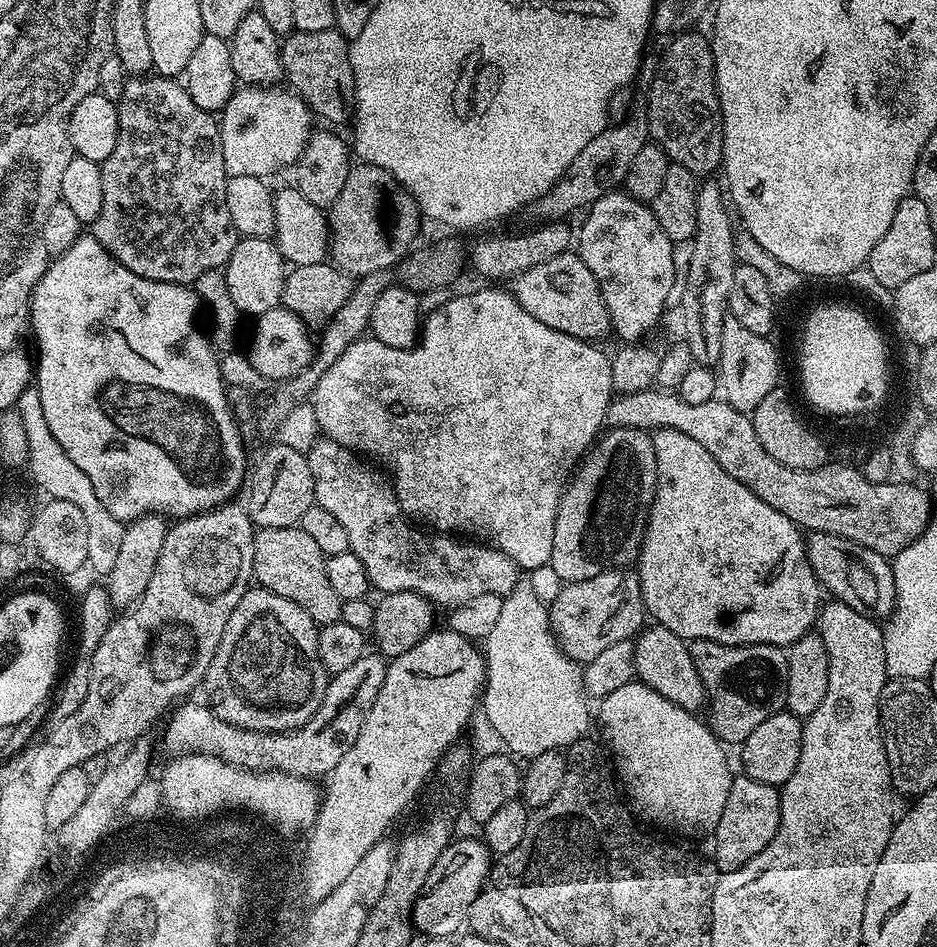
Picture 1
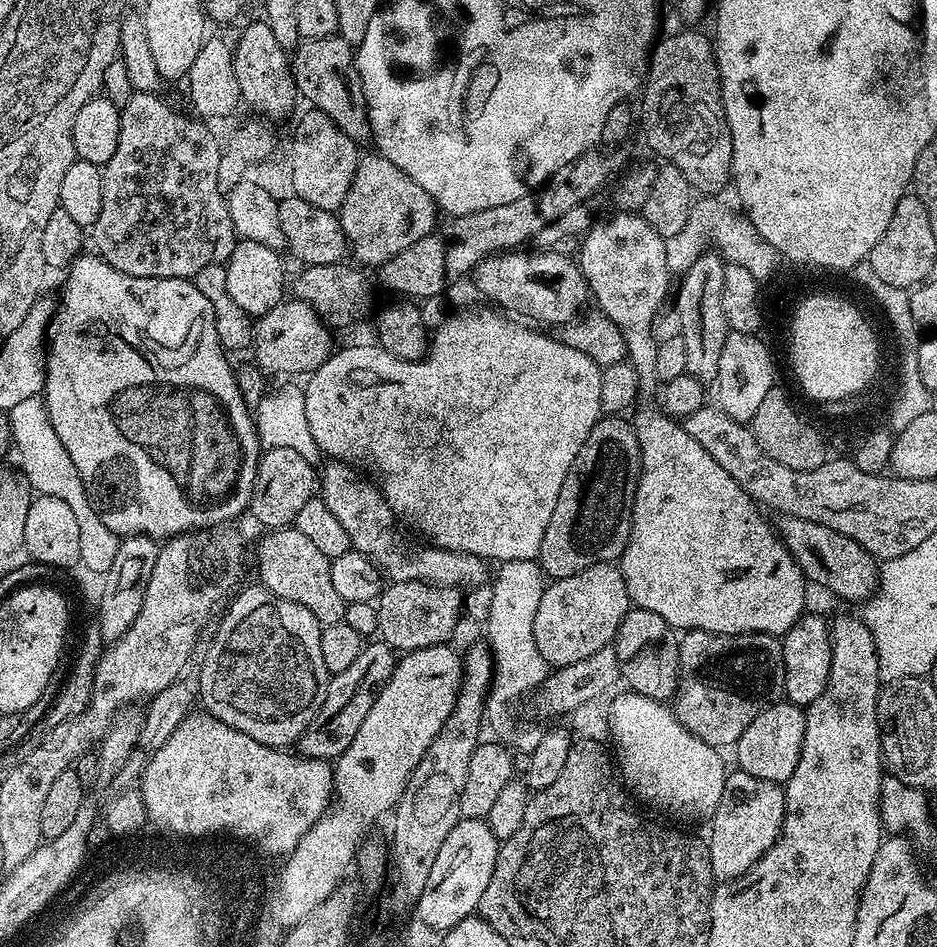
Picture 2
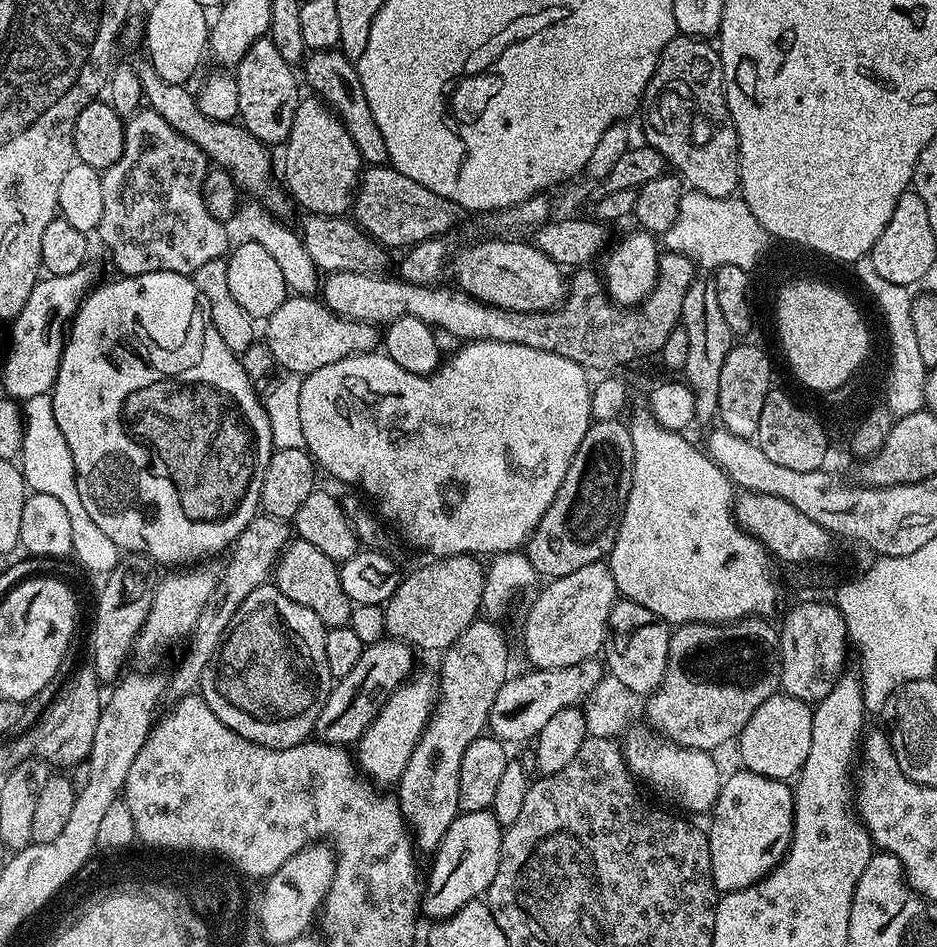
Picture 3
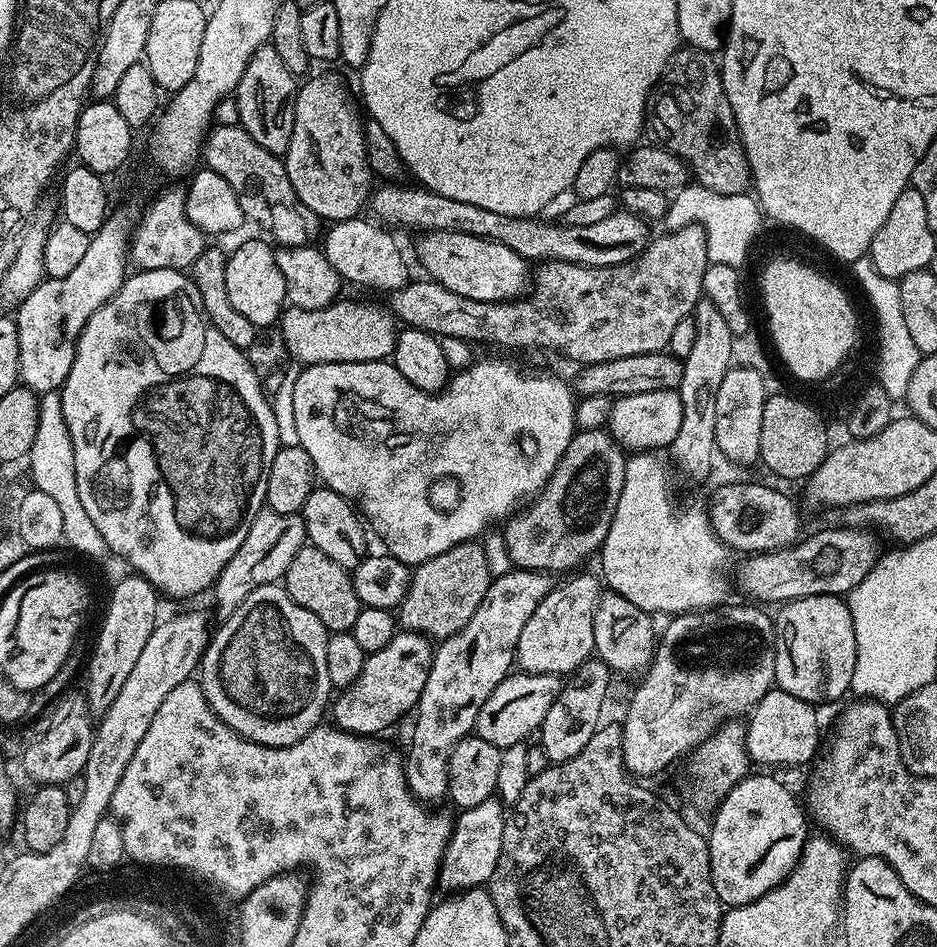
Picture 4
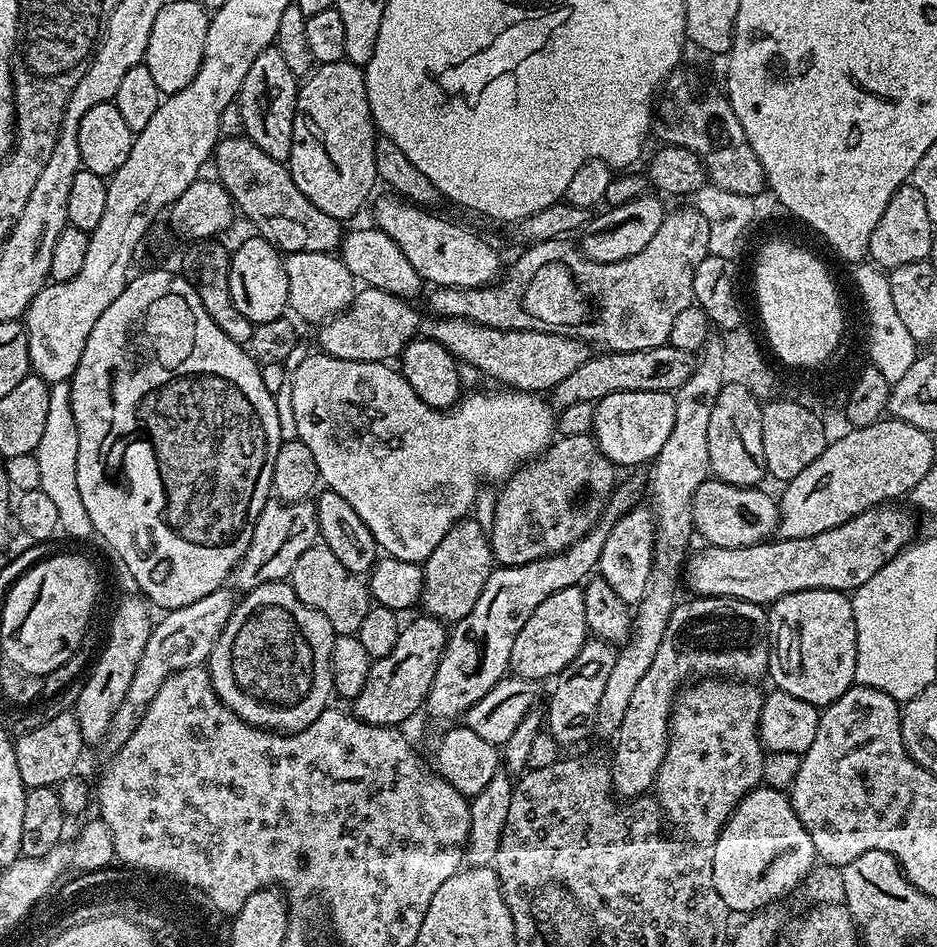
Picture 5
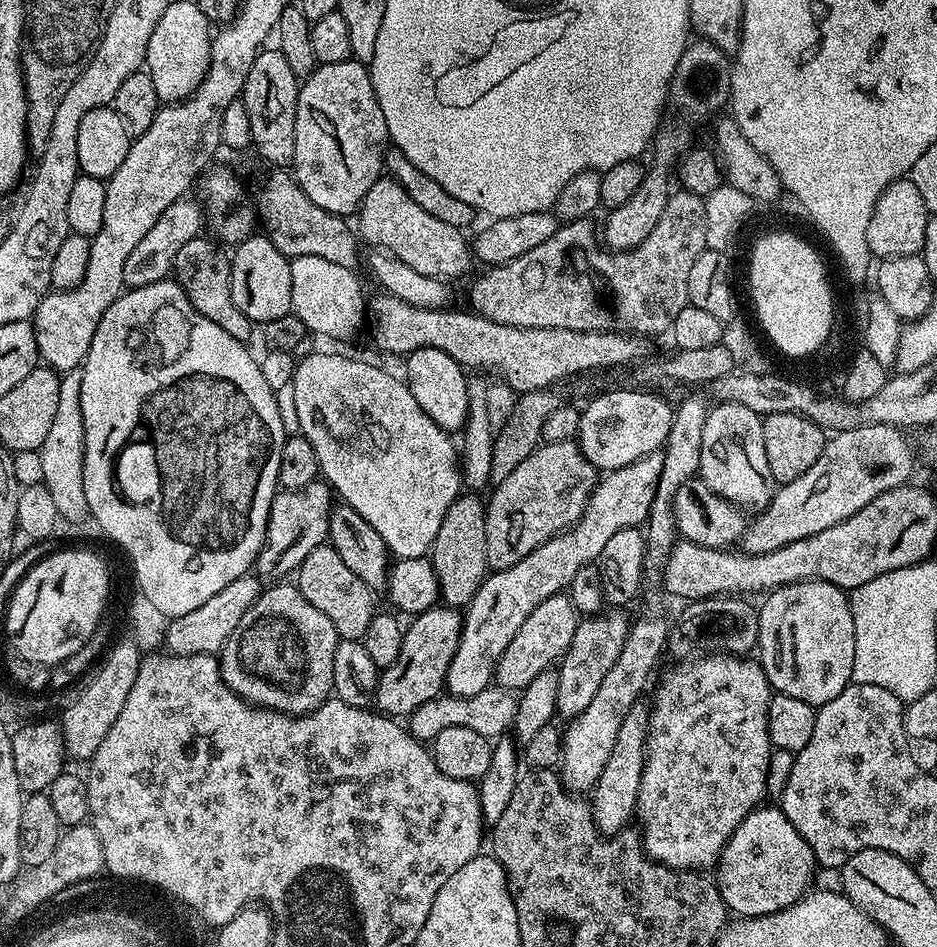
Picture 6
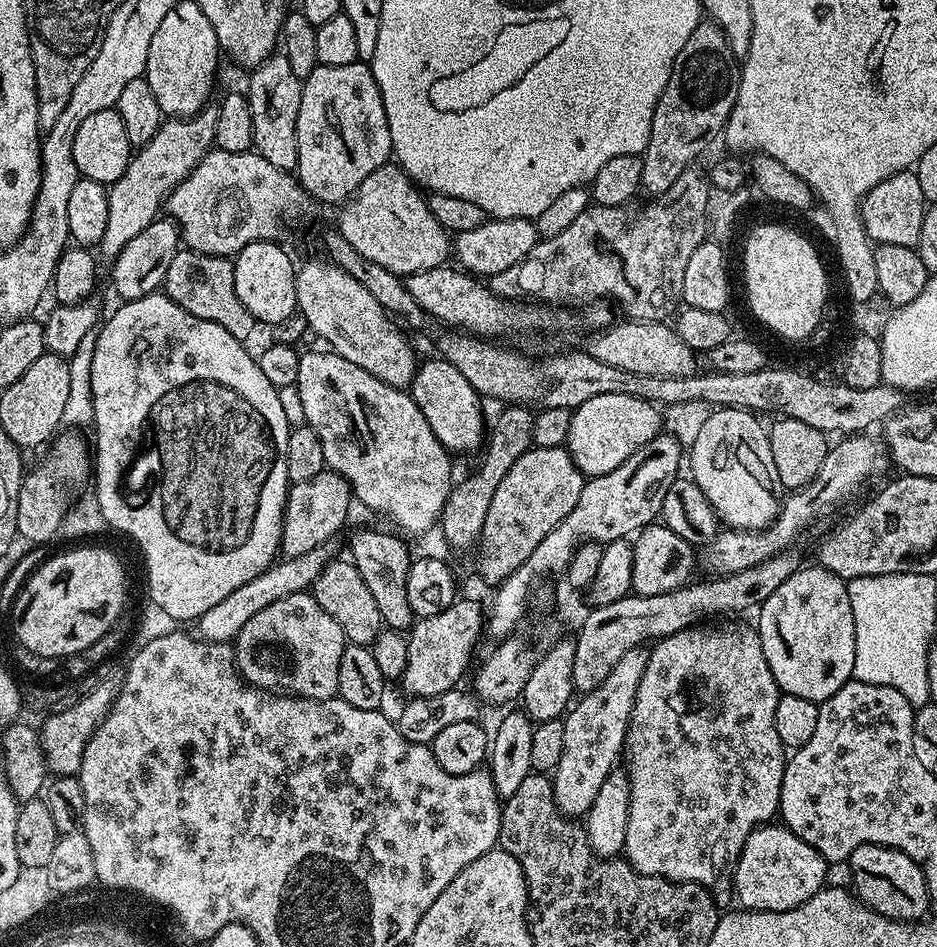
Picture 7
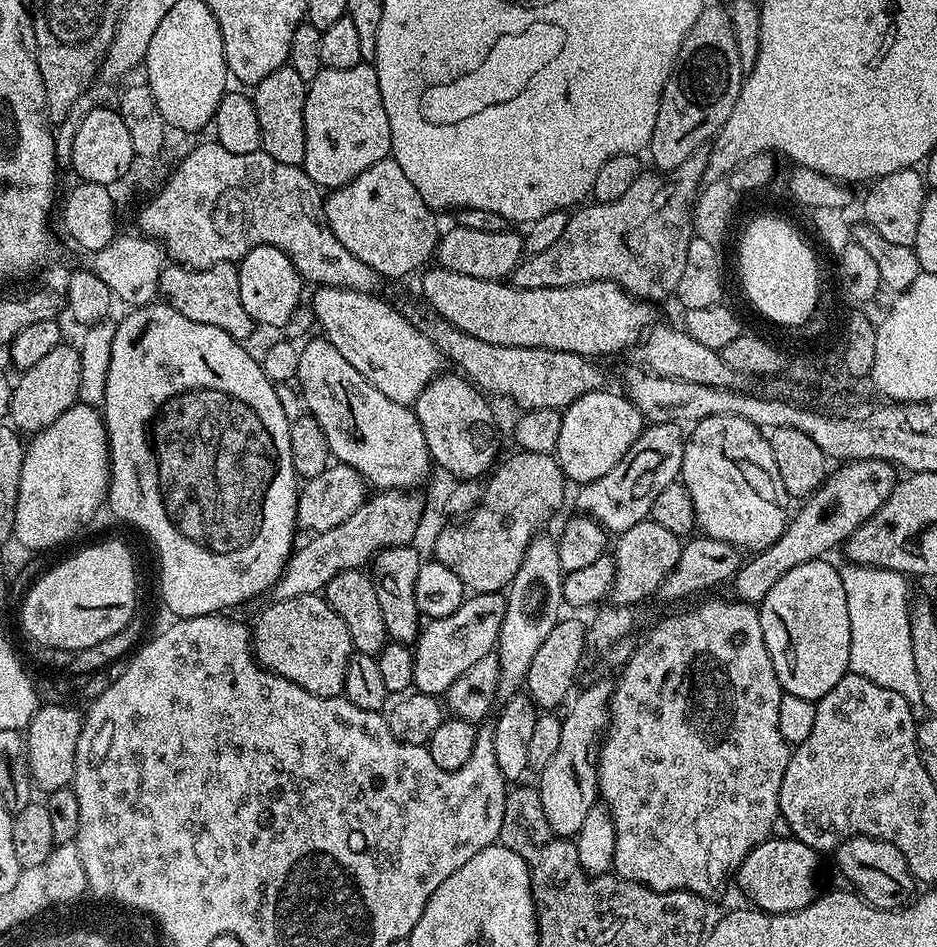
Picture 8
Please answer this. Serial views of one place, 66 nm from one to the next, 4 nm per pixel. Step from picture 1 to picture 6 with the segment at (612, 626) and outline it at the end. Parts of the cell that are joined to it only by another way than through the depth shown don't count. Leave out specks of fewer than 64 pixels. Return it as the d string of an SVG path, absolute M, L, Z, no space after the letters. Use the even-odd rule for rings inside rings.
M567 595L546 598L546 602L542 602L542 606L538 606L538 610L534 610L534 614L522 622L522 630L518 630L510 646L506 646L496 667L495 683L509 690L522 690L530 686L538 674L549 671L553 665L563 660L574 638L577 623L578 613Z

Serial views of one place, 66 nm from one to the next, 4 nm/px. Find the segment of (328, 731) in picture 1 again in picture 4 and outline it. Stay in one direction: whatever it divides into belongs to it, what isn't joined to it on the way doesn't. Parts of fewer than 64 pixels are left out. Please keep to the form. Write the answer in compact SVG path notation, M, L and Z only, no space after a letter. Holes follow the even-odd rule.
M397 631L396 637L386 642L382 650L365 655L362 674L331 701L331 723L356 736L375 737L380 734L376 732L386 731L395 720L407 712L409 715L420 701L422 686L426 686L433 651L433 641L423 632Z

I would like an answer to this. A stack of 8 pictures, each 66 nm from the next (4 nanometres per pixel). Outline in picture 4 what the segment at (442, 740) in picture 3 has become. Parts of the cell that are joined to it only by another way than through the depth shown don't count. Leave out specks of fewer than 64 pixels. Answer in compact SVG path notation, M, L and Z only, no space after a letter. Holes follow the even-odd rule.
M513 567L511 572L493 579L486 598L482 598L482 606L474 610L474 618L458 634L435 645L430 674L414 709L416 725L412 728L412 745L404 760L408 789L425 804L432 806L435 800L443 801L447 797L448 767L454 746L462 737L473 735L480 707L494 694L498 682L513 671L522 626L530 622L530 614L538 610L538 602L553 587L554 580L549 573Z

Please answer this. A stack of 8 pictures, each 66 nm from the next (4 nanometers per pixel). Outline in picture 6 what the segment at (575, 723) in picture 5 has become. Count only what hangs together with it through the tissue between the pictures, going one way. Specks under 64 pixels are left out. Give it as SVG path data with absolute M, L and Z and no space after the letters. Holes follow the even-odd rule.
M608 610L603 614L581 619L574 630L574 638L566 650L563 660L558 664L558 706L557 713L571 718L582 714L586 706L590 706L590 698L598 694L598 686L602 686L606 674L614 662L618 662L618 654L622 654L622 646L628 637L630 616L624 610Z

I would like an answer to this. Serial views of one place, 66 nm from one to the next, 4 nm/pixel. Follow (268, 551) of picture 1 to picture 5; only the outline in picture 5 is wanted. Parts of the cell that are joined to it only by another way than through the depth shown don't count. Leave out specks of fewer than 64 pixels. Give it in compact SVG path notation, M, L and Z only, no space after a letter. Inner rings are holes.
M322 542L312 544L310 550L305 550L298 562L294 562L290 583L300 601L318 610L318 614L322 614L322 618L330 622L337 636L354 636L358 626L362 626L366 614L374 606L367 583L357 573L346 570L346 566L338 562L334 550L330 550Z

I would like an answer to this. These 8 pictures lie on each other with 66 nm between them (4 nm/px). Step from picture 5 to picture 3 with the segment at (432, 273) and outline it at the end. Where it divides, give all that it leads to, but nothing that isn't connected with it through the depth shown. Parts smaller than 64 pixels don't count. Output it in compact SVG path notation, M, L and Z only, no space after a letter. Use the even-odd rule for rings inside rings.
M487 238L481 244L472 244L460 257L455 257L454 268L456 264L456 280L455 283L458 285L459 291L465 292L467 296L472 296L476 300L479 300L482 304L489 304L495 308L505 308L507 312L550 312L553 311L564 303L564 297L568 294L568 284L566 283L565 269L561 265L555 264L550 258L546 258L546 254L542 254L542 250L538 250L535 243L528 242L523 244L525 241L520 238Z

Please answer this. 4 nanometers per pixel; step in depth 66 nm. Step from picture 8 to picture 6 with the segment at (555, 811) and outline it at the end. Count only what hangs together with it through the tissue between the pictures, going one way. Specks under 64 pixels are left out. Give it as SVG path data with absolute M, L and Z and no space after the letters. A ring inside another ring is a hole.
M652 604L645 610L644 616L640 616L631 621L628 637L622 646L622 654L618 654L618 662L614 662L614 667L606 674L602 681L602 686L598 686L598 694L590 698L590 706L582 710L582 714L571 717L572 724L567 729L563 729L563 757L558 765L558 775L564 782L565 788L573 794L588 794L596 787L598 778L602 774L602 766L606 766L606 758L610 758L610 750L614 750L614 738L618 738L618 728L622 726L622 718L630 710L630 706L637 703L638 698L644 692L644 687L648 684L648 679L652 676L652 671L656 668L656 663L660 660L660 655L665 655L668 646L668 634L670 631L670 620L664 617L664 608L660 604Z

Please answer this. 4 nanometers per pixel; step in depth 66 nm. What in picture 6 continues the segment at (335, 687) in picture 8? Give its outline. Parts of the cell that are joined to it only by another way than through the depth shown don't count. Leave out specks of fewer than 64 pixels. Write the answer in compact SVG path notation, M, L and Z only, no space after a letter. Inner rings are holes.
M276 582L261 591L260 596L246 610L242 622L234 626L234 634L218 653L220 673L243 700L258 708L269 708L275 712L284 712L287 716L304 716L320 708L333 695L332 679L334 678L334 650L338 637L334 630L334 622L322 614L322 610L310 606L306 598L302 598L300 589L292 582Z

